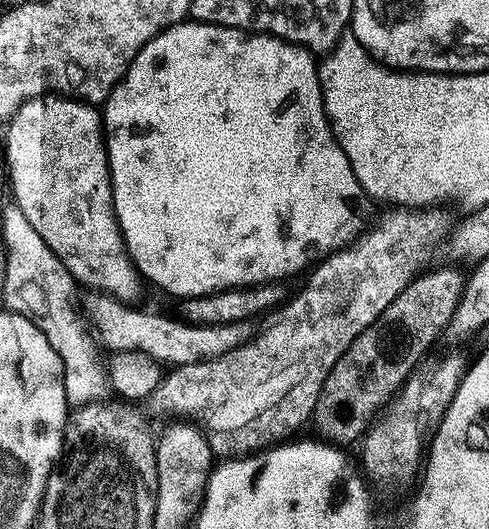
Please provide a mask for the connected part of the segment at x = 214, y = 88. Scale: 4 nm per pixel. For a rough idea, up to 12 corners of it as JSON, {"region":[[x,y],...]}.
{"region":[[189,19],[102,105],[175,298],[357,239],[301,44]]}

